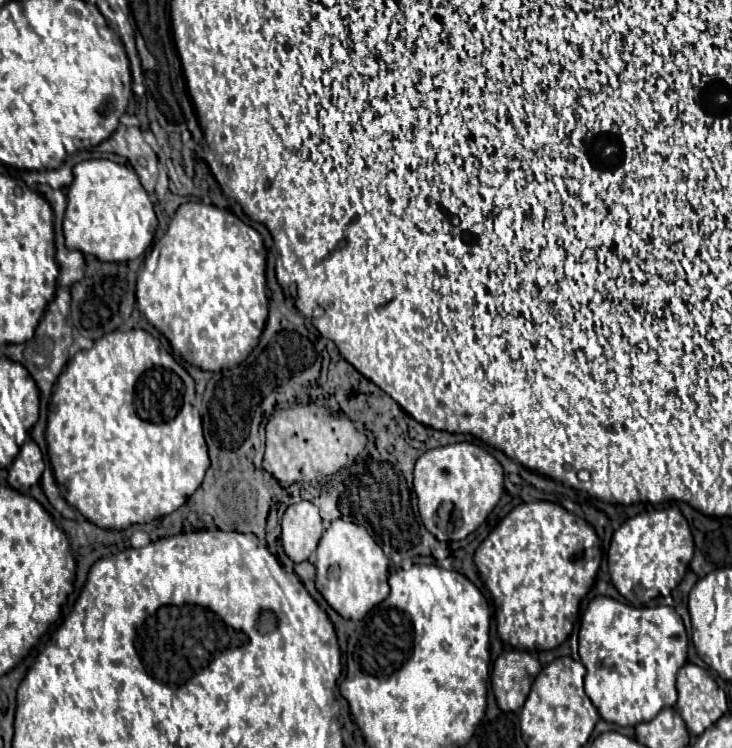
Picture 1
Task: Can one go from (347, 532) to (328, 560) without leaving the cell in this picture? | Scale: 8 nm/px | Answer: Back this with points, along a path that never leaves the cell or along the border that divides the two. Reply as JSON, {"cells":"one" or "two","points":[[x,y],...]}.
{"cells":"one","points":[[337,539]]}

